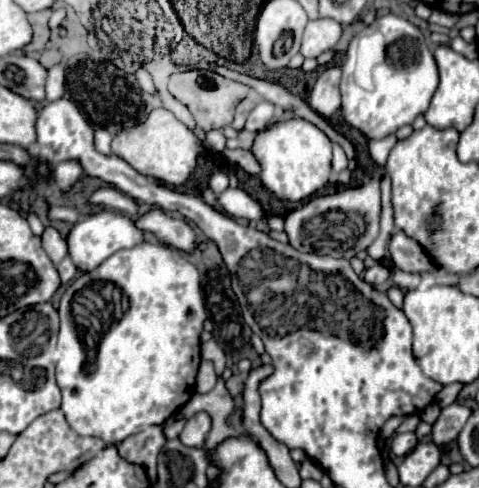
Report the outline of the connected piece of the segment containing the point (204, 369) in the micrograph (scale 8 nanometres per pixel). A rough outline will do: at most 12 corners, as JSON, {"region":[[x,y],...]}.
{"region":[[201,361],[197,393],[215,387],[213,363]]}

